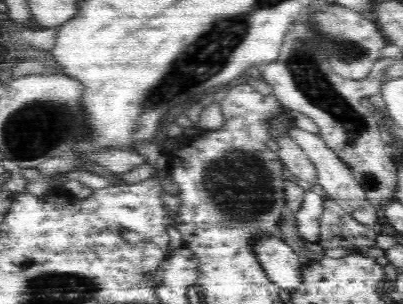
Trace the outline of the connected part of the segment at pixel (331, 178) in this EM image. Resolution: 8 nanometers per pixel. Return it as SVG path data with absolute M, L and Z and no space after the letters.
M295 127L293 130L292 140L303 150L303 153L316 166L318 183L324 188L327 196L331 197L345 212L348 212L355 220L361 224L374 229L377 234L383 234L378 222L380 217L379 211L367 198L365 189L353 178L348 166L335 155L333 150L326 146L324 140L313 132L302 130Z

